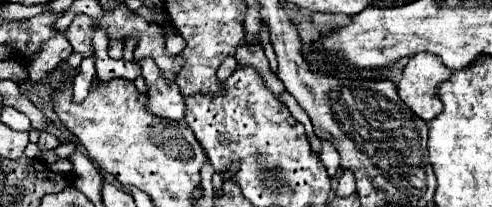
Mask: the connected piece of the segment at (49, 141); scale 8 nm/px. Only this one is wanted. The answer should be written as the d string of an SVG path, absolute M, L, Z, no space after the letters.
M41 132L39 142L37 142L37 146L39 146L43 152L45 152L45 150L55 150L59 144L61 144L59 138L53 136L53 134L49 134L49 132Z

